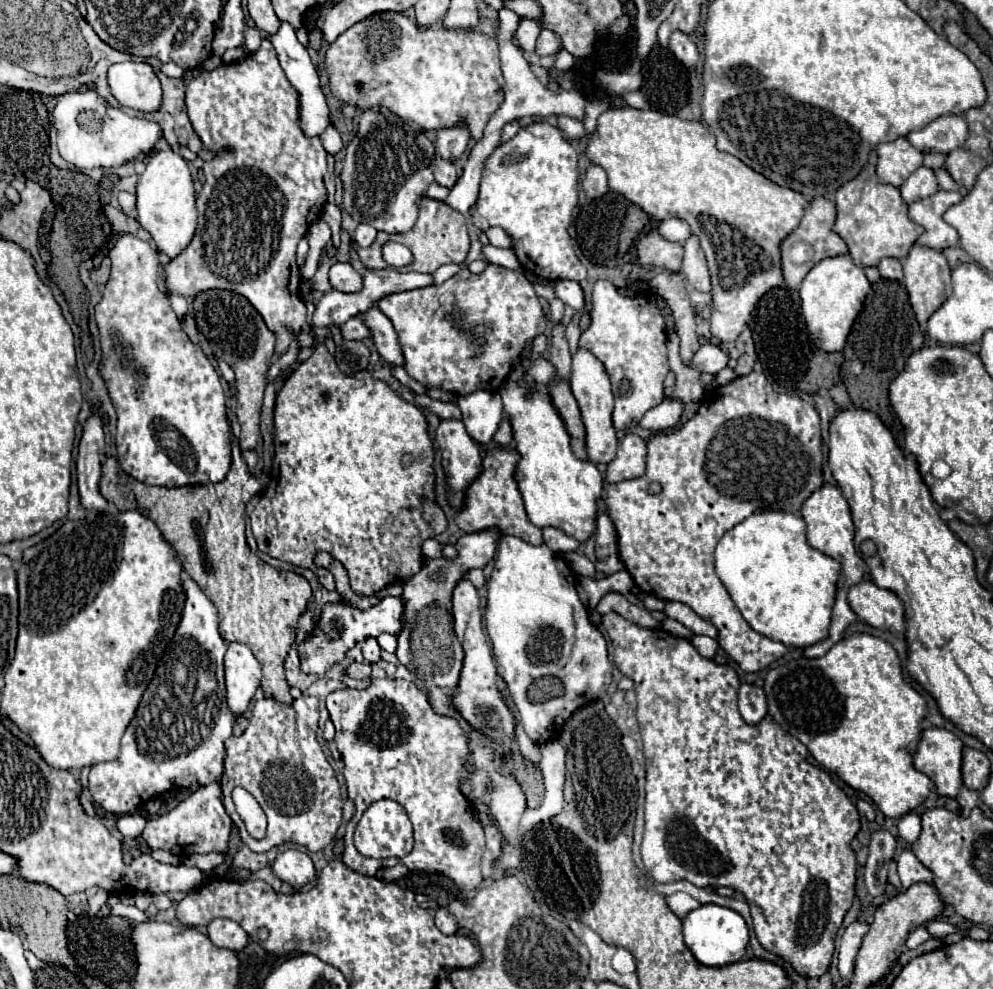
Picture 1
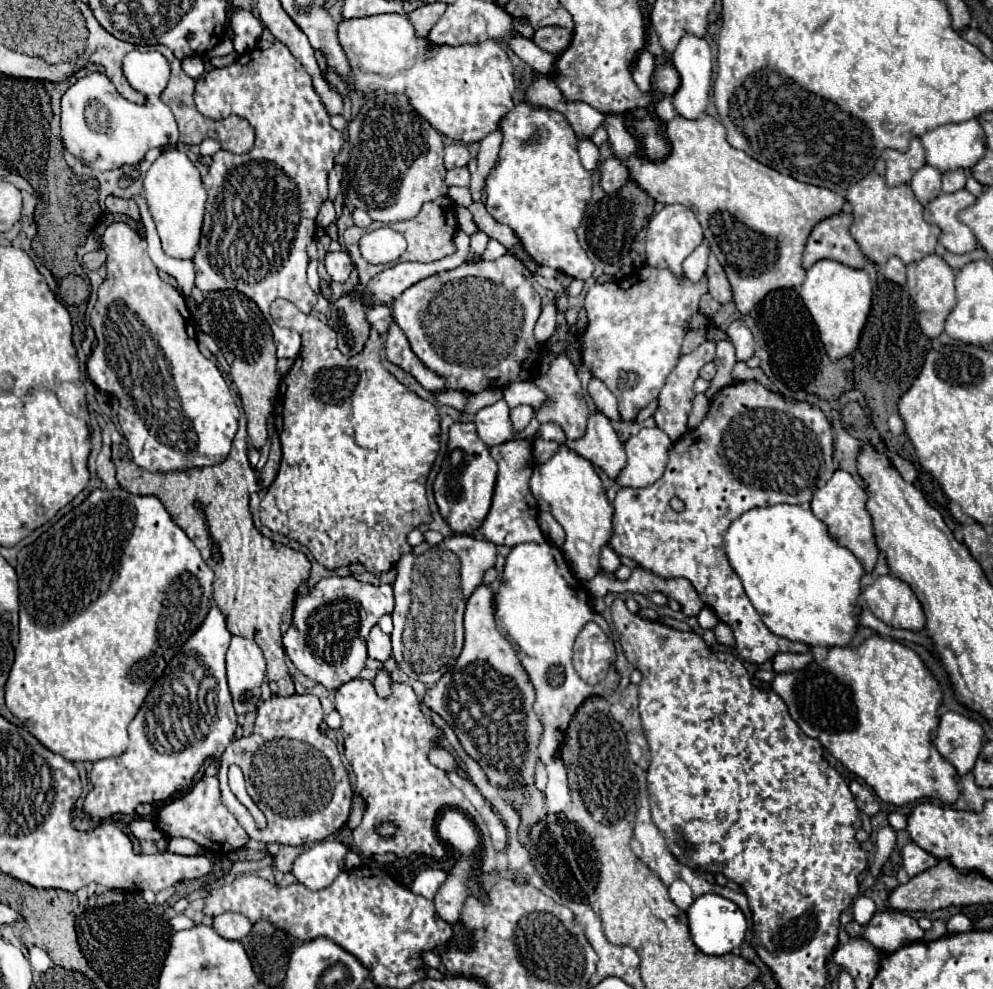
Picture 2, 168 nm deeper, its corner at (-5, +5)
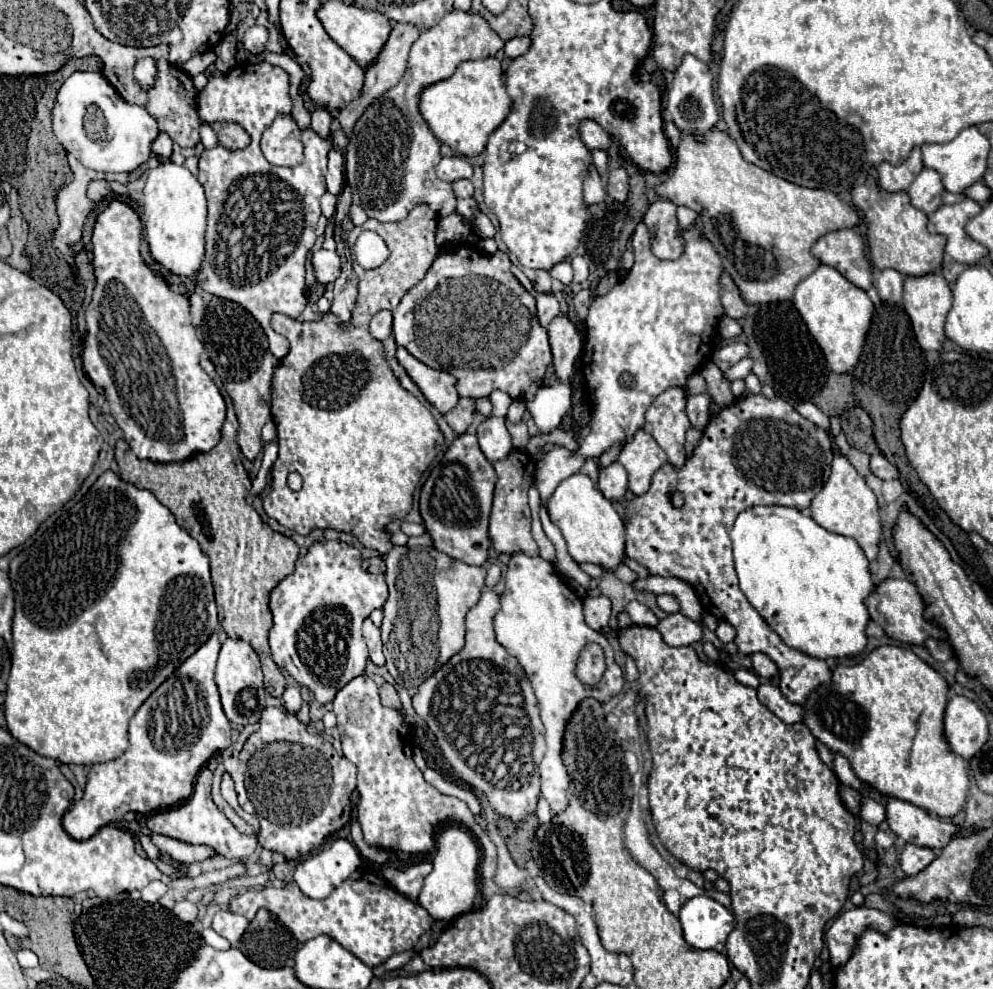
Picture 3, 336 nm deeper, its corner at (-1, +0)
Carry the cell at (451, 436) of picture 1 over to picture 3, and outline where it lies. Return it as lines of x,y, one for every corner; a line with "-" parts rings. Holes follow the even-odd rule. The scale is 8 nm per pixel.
459,434
447,448
445,458
421,488
421,516
427,532
433,536
433,546
451,558
467,564
483,564
491,546
487,526
495,488
495,470
477,444
475,434

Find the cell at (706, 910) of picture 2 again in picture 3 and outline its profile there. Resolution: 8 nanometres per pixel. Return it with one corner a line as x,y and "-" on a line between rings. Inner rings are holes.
695,896
679,912
683,936
699,950
723,952
729,934
735,930
735,916
709,896

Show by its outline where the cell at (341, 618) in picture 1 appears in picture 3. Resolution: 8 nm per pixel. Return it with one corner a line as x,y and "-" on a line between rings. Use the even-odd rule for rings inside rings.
321,542
309,548
307,556
297,560
295,572
279,582
279,586
271,592
271,614
273,628
269,632
271,656
277,666
285,666
285,670
303,686
307,686
319,704
327,704
335,698
335,694
351,682
355,676
363,674
365,662
369,658
367,646
361,636
361,624
375,608
381,608
387,602
387,582
383,574
367,574
361,568
361,552
343,542

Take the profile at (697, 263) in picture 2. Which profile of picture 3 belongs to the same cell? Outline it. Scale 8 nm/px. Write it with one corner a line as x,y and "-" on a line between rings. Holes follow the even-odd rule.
679,206
677,208
677,220
681,224
683,230
691,230
691,226
697,222
697,212
685,208
685,206

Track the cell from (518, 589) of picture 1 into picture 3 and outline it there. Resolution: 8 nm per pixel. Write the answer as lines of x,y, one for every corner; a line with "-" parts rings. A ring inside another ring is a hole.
517,552
511,556
505,574
505,592
501,594
501,608
495,614
497,642
519,660
523,666
541,708
541,720
545,724
547,750
539,764
541,770
541,794
547,798
555,812
567,808
569,776
561,762
561,742
567,720
573,710
585,698
607,702
623,688
623,672
613,660
613,648
607,638
585,624
583,600
563,582
555,572
555,566
541,556
527,556
-
587,642
599,642
605,650
607,670
595,688
581,684
575,675
576,662

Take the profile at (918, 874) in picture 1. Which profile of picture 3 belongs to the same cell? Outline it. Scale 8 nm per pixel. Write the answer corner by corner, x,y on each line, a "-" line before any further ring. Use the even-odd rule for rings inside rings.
907,844
899,856
899,864
907,876
919,874
923,868
927,868
937,854
931,848
921,848
915,844

